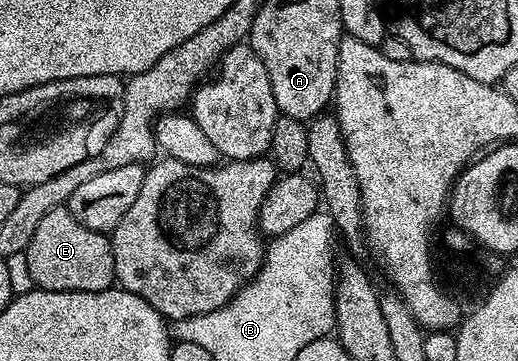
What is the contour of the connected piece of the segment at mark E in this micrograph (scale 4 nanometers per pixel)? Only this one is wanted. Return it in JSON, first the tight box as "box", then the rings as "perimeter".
{"box":[25,206,116,292],"perimeter":[[[66,206],[49,210],[41,218],[33,238],[29,238],[25,259],[32,285],[46,292],[104,292],[116,283],[110,239],[102,232],[89,230],[89,226],[81,226]]]}

